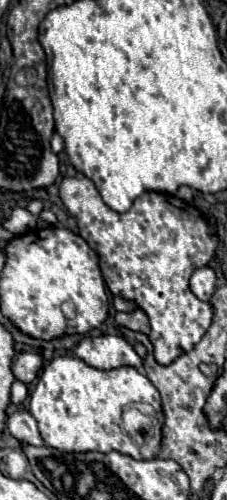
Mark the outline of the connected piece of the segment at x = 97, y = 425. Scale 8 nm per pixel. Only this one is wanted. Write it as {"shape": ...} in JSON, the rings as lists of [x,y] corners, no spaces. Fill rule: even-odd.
{"shape":[[[56,357],[40,375],[36,389],[30,397],[30,413],[38,421],[40,435],[48,447],[62,453],[86,451],[118,451],[134,459],[154,459],[160,445],[160,433],[154,435],[154,445],[138,445],[120,427],[122,411],[130,403],[148,403],[162,415],[160,395],[146,375],[134,367],[120,369],[94,369],[76,357]]]}

